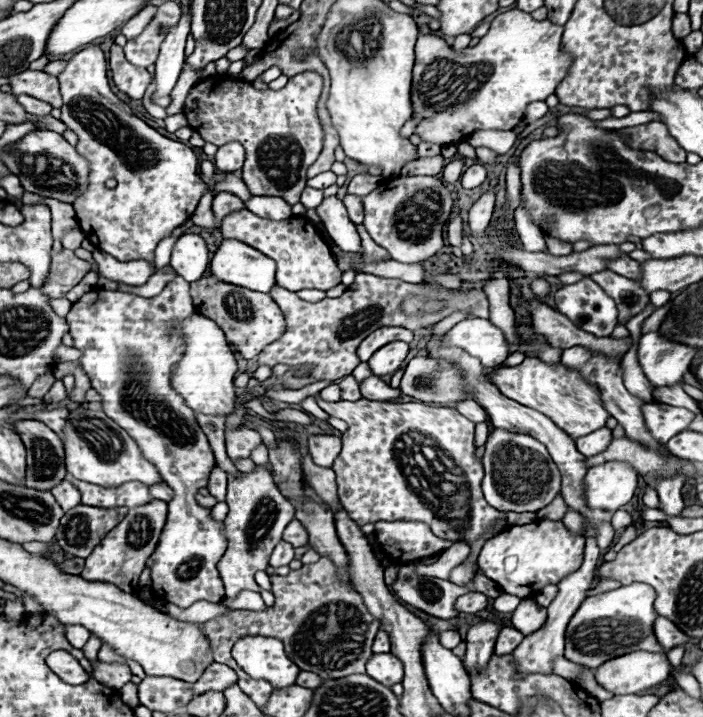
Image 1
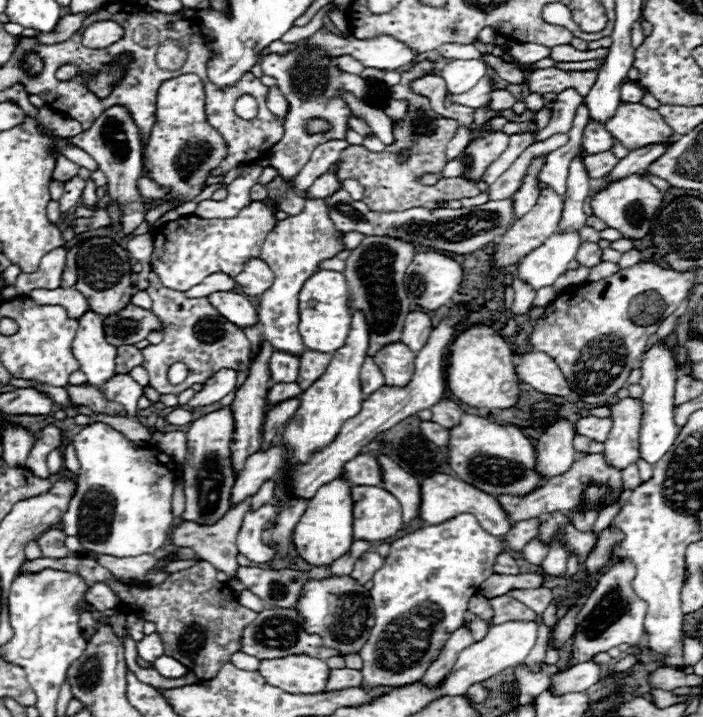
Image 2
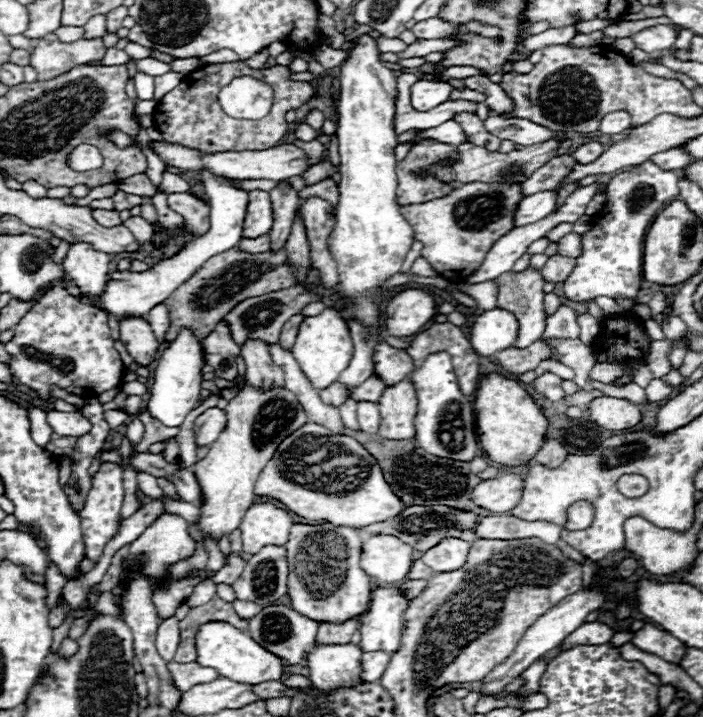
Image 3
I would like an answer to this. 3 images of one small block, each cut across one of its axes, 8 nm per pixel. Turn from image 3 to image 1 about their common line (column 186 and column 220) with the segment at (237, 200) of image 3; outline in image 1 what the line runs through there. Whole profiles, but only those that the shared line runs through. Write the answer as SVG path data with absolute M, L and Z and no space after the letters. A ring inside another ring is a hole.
M222 240L210 260L210 268L218 280L256 292L270 292L276 284L276 264L262 252L256 252L256 248L240 244L240 240Z

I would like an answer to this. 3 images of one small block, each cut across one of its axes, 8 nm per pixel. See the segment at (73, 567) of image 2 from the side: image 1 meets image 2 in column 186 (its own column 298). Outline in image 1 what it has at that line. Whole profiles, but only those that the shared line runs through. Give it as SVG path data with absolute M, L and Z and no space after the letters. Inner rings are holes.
M322 556L318 562L314 564L304 564L298 570L290 570L290 574L286 576L270 576L272 582L272 594L274 594L274 604L272 608L268 606L266 610L260 612L252 612L252 610L232 610L226 612L218 618L212 618L204 624L204 632L212 642L212 650L214 650L214 660L216 662L224 662L228 666L232 666L238 672L238 686L244 694L250 696L250 692L254 694L262 694L262 688L268 688L268 684L260 682L260 686L252 686L258 684L254 680L248 678L248 674L236 664L236 660L230 656L230 648L234 646L234 642L246 634L260 634L260 636L272 636L272 638L280 638L284 642L286 654L294 660L294 664L300 670L306 672L316 672L320 678L324 680L338 680L338 678L346 678L352 674L364 674L366 672L366 662L372 658L372 644L376 638L376 632L380 630L380 622L366 610L364 600L358 592L342 586L336 578L336 566L332 564L330 558Z

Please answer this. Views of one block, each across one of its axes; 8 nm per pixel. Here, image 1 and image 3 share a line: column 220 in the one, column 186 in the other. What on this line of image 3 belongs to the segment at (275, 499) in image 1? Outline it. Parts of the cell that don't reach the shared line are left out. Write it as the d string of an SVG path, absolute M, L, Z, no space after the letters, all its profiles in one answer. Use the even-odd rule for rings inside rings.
M244 384L244 388L236 394L236 398L228 402L226 418L228 422L224 432L220 432L220 436L210 444L208 454L192 466L192 472L200 484L204 498L204 502L200 504L198 522L192 522L188 528L190 536L196 542L196 550L190 558L180 560L168 568L168 580L182 580L190 572L206 568L208 550L204 546L204 534L210 534L212 538L220 540L224 534L230 534L240 526L246 508L254 502L254 482L258 474L272 458L278 444L286 436L290 436L290 432L294 432L296 428L308 422L302 404L286 388L260 394L256 392L256 388L248 384Z

